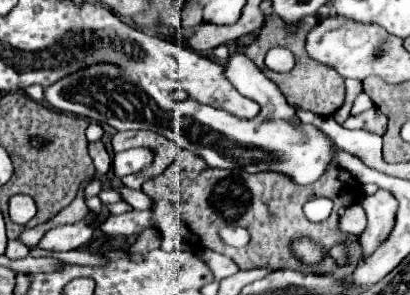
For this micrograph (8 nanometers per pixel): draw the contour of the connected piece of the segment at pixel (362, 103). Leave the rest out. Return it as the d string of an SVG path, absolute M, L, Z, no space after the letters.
M361 92L361 94L357 96L353 108L351 108L351 114L355 116L355 114L361 114L361 112L365 112L365 110L369 110L369 108L373 108L373 102L371 102L371 98L367 98L365 92Z

